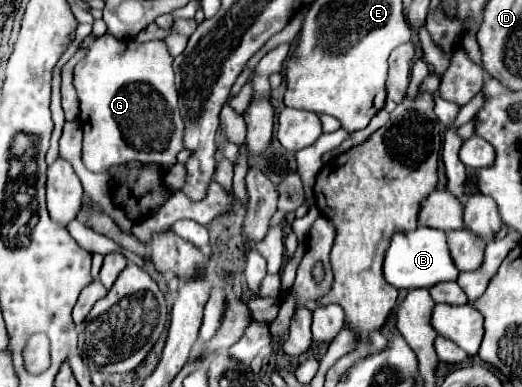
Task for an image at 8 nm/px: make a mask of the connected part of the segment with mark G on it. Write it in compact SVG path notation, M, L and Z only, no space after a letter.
M88 34L80 48L86 50L86 56L74 68L74 88L78 88L80 100L80 126L84 130L84 150L82 160L88 170L102 172L114 164L122 162L154 162L160 166L176 164L178 152L182 146L182 118L178 114L178 92L174 86L174 70L172 56L162 40L152 42L136 42L134 38L118 40L112 34L94 36Z

